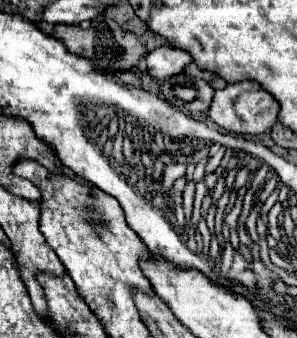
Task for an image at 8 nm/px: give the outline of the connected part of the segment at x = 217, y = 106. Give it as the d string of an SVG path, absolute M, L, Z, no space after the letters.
M245 80L237 84L227 84L223 90L215 92L209 108L209 118L227 132L259 136L273 128L273 124L277 122L277 110L279 110L279 104L271 94L267 94L263 88L259 90L259 84Z

